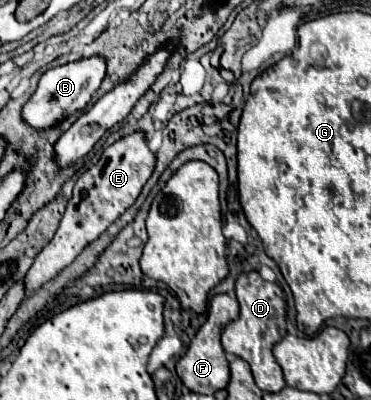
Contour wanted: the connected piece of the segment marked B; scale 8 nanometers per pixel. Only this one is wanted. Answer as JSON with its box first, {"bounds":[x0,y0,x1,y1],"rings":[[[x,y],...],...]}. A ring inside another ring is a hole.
{"bounds":[24,55,106,129],"rings":[[[102,55],[84,57],[84,59],[78,59],[78,61],[48,69],[40,77],[36,93],[24,105],[24,121],[28,121],[28,125],[32,125],[36,129],[54,127],[56,123],[60,123],[68,115],[72,115],[76,111],[82,111],[90,103],[94,91],[98,91],[104,77],[106,77],[106,59]]]}

